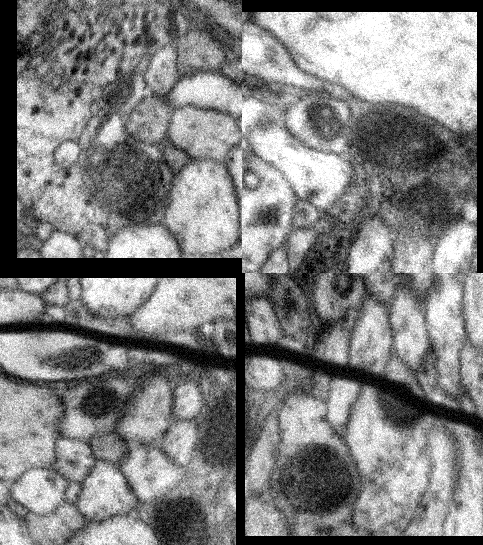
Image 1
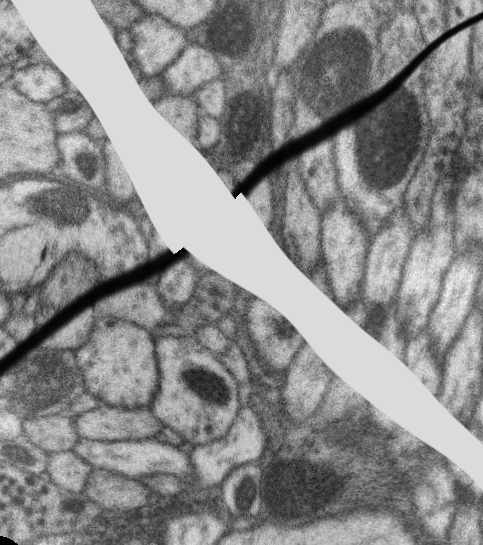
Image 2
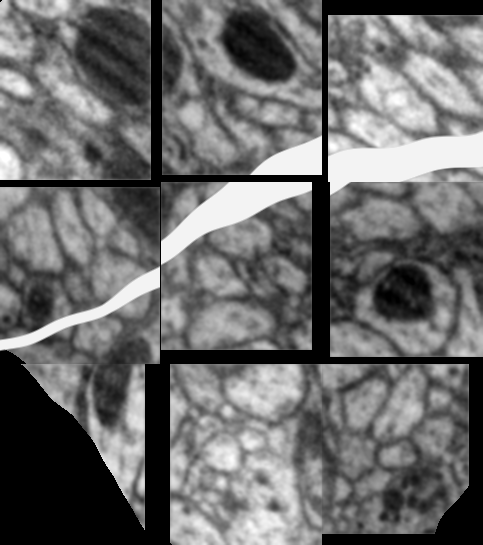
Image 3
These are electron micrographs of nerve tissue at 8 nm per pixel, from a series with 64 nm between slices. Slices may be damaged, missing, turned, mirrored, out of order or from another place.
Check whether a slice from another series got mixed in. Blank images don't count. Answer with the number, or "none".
none

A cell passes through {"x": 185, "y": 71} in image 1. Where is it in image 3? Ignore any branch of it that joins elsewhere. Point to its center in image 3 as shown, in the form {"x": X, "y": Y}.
{"x": 433, "y": 437}

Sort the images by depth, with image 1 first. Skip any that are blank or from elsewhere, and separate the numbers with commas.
1, 2, 3

